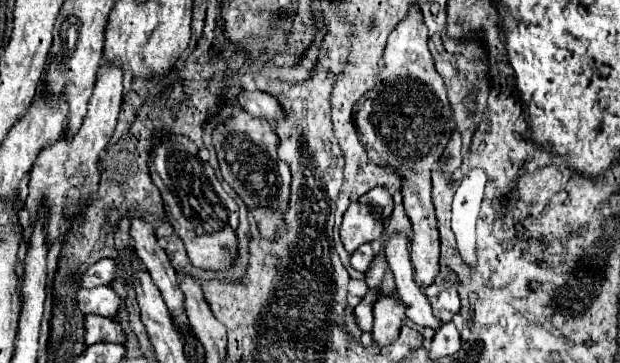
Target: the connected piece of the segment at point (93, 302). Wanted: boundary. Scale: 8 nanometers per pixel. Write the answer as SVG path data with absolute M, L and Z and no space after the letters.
M99 286L99 288L81 288L77 292L79 310L83 314L101 314L115 318L119 308L123 306L123 298L111 288L111 286Z

